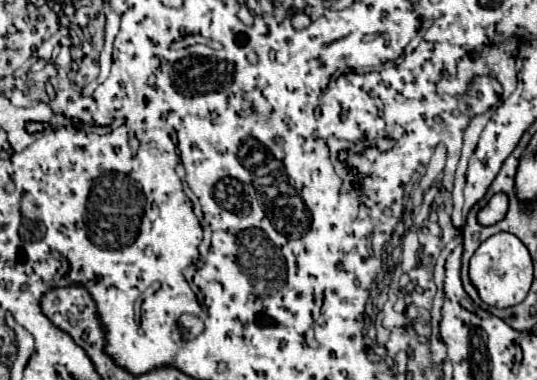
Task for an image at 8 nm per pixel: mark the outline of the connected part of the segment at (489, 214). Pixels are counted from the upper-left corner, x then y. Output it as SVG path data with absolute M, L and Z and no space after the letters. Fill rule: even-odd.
M498 192L488 200L488 204L482 210L478 210L476 218L480 226L492 226L500 222L506 216L506 212L508 212L508 196L504 192Z

